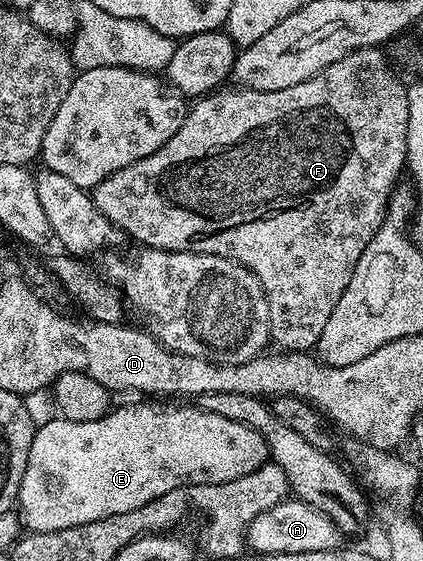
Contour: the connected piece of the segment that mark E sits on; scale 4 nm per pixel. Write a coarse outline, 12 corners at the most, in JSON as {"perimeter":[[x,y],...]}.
{"perimeter":[[128,403],[35,428],[29,532],[130,513],[269,462],[260,432]]}

